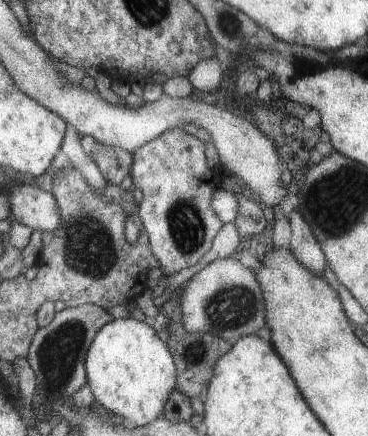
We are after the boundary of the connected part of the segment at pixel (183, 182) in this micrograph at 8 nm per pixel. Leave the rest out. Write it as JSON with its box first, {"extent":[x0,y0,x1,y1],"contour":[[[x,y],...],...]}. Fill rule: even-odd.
{"extent":[131,127,224,277],"contour":[[[182,127],[172,128],[162,132],[162,135],[159,135],[156,139],[145,143],[142,147],[139,147],[133,153],[133,166],[131,170],[131,177],[133,179],[134,187],[138,188],[141,193],[143,193],[143,201],[138,204],[139,216],[142,221],[143,227],[146,229],[149,237],[149,246],[151,247],[151,252],[159,261],[160,267],[163,271],[164,277],[168,277],[186,267],[195,265],[198,263],[198,260],[212,247],[213,239],[216,237],[220,228],[224,225],[222,221],[216,216],[216,213],[212,210],[210,206],[211,199],[214,193],[217,190],[220,190],[216,187],[216,181],[220,181],[218,177],[214,177],[212,168],[207,165],[207,156],[205,155],[205,143],[200,138],[188,134]]]}

